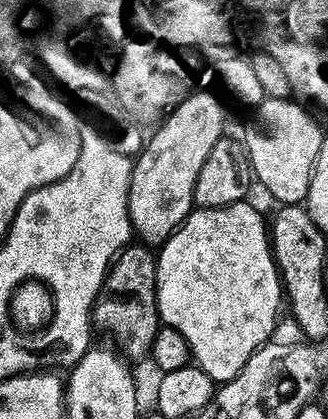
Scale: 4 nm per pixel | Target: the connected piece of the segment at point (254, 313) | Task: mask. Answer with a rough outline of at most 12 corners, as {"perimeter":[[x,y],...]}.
{"perimeter":[[250,204],[157,252],[165,326],[215,384],[269,343],[284,288]]}

